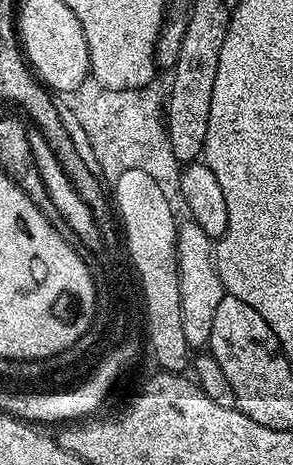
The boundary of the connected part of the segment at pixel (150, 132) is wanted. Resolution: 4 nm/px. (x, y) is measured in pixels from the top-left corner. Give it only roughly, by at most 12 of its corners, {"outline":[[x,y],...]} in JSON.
{"outline":[[153,87],[99,89],[75,116],[114,186],[170,160]]}

